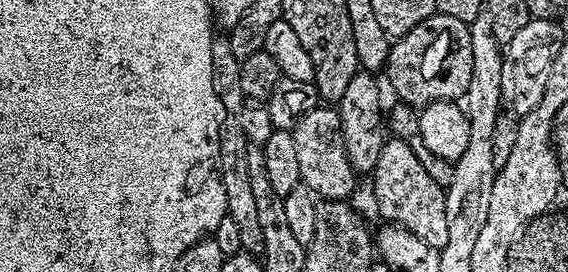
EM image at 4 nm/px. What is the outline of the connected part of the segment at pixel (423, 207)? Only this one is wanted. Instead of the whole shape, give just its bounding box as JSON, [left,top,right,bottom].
[373,138,449,249]

